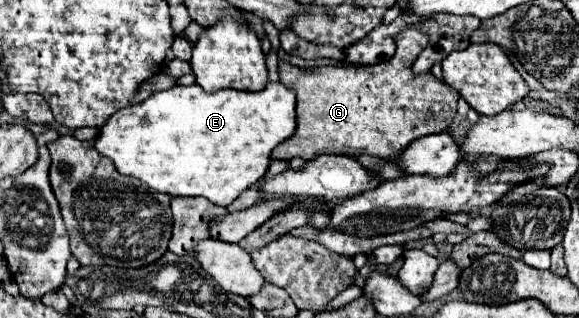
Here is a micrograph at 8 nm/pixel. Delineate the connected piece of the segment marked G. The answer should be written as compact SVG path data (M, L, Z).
M407 29L397 39L399 47L395 55L371 67L329 65L301 69L289 61L279 61L281 83L297 95L297 129L293 137L271 151L271 159L291 161L293 157L301 157L303 161L311 161L311 157L321 153L367 153L395 159L415 139L447 131L457 113L459 93L431 73L413 75L411 71L415 57L427 47L429 37Z

